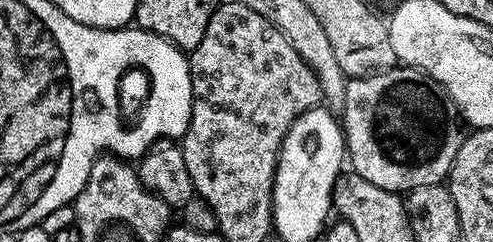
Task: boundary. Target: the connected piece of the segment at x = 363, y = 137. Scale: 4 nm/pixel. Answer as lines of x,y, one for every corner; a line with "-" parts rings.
408,67
384,69
369,77
346,80
343,128
352,172
367,179
367,183
375,183
375,187
383,187
383,191
402,195
415,187
442,184
448,178
463,140
462,118
453,100
445,94
445,88
426,73

